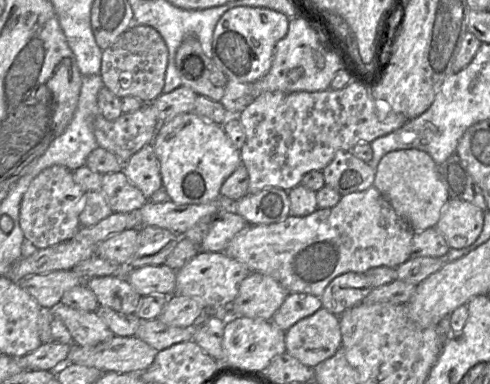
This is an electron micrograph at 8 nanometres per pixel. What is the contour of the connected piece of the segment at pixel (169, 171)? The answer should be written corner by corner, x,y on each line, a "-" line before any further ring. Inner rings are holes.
195,112
181,113
160,123
152,144
159,160
162,185
169,200
176,204
201,204
218,199
223,182
242,163
240,150
232,143
223,126
208,121

